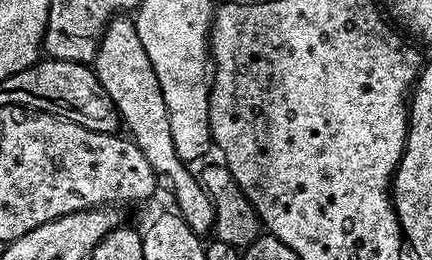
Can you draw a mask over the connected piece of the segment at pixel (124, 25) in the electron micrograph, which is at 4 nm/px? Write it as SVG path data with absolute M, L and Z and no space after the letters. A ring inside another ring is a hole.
M116 17L107 24L99 39L93 70L105 93L109 93L113 105L119 110L126 134L135 142L137 149L145 153L145 161L149 161L156 176L163 178L164 175L167 178L171 195L175 198L174 210L185 221L185 225L193 229L193 233L206 236L206 231L208 234L215 226L215 202L199 182L198 174L183 163L181 157L177 157L173 129L169 125L169 109L165 109L165 96L161 93L157 73L153 73L153 64L141 46L141 37L137 37L134 18Z

